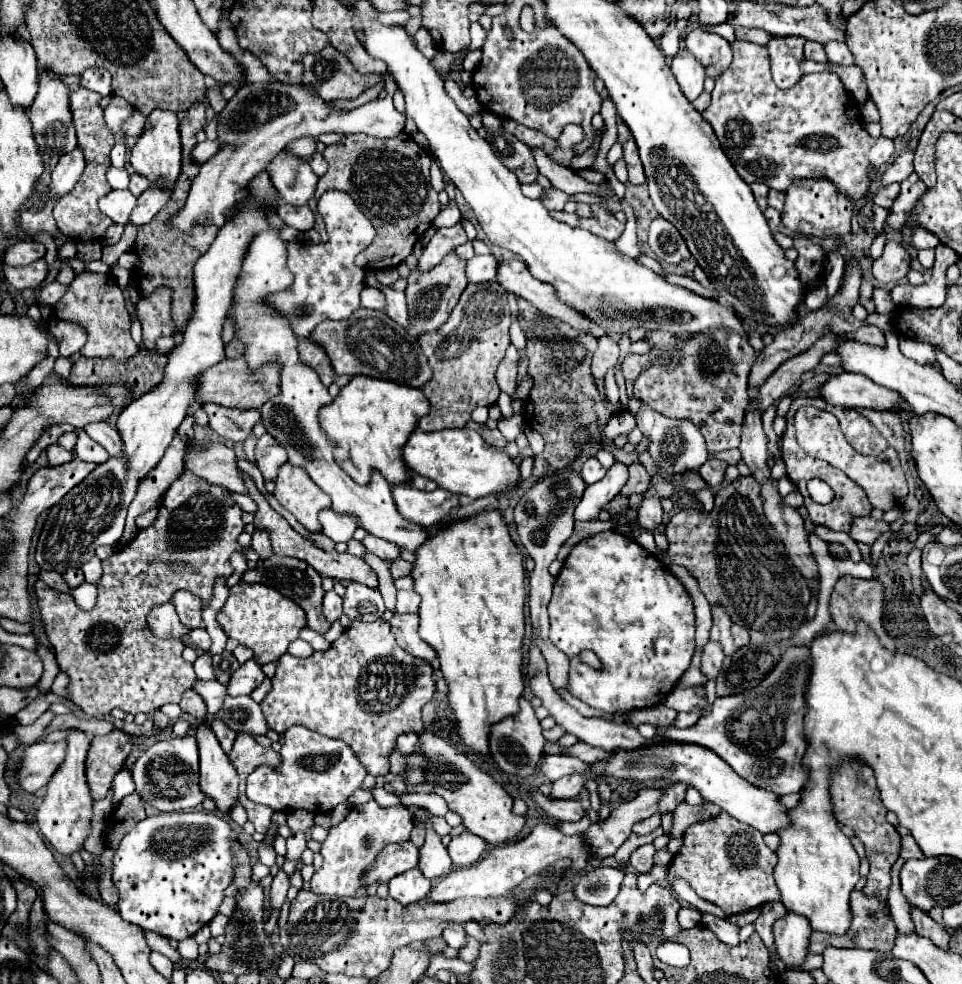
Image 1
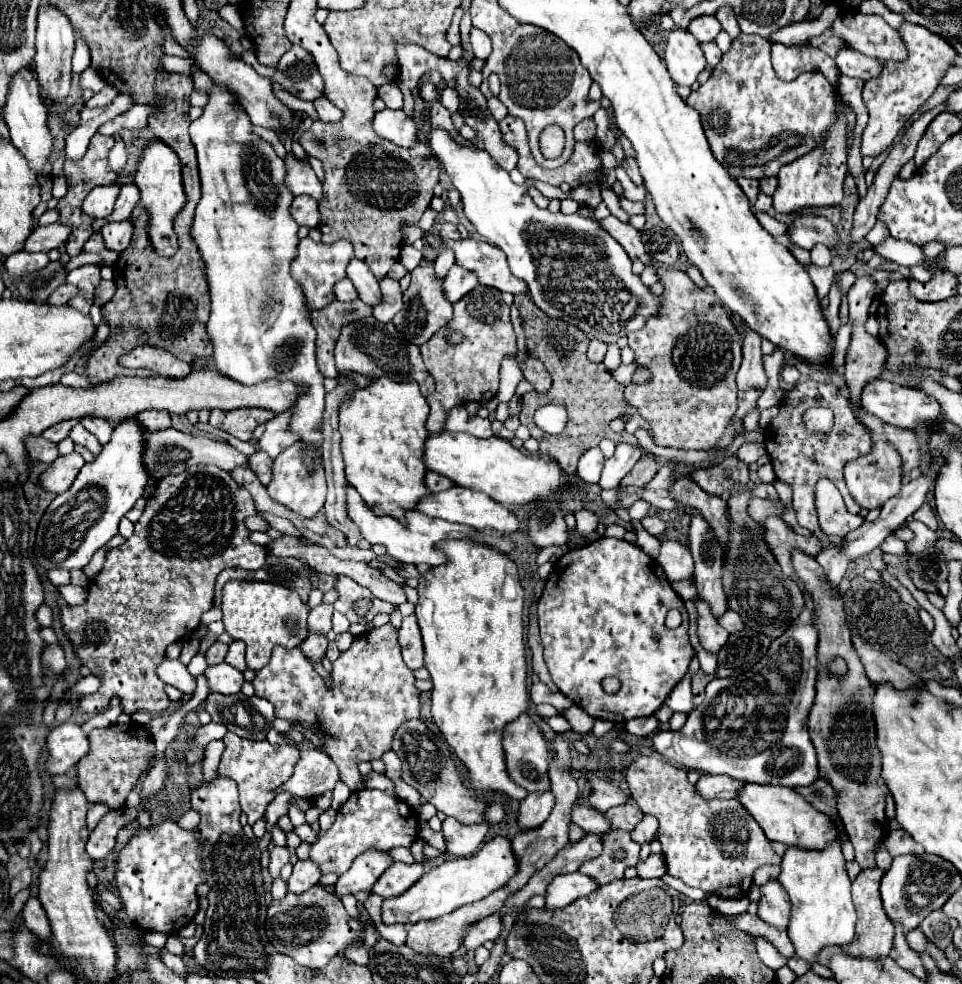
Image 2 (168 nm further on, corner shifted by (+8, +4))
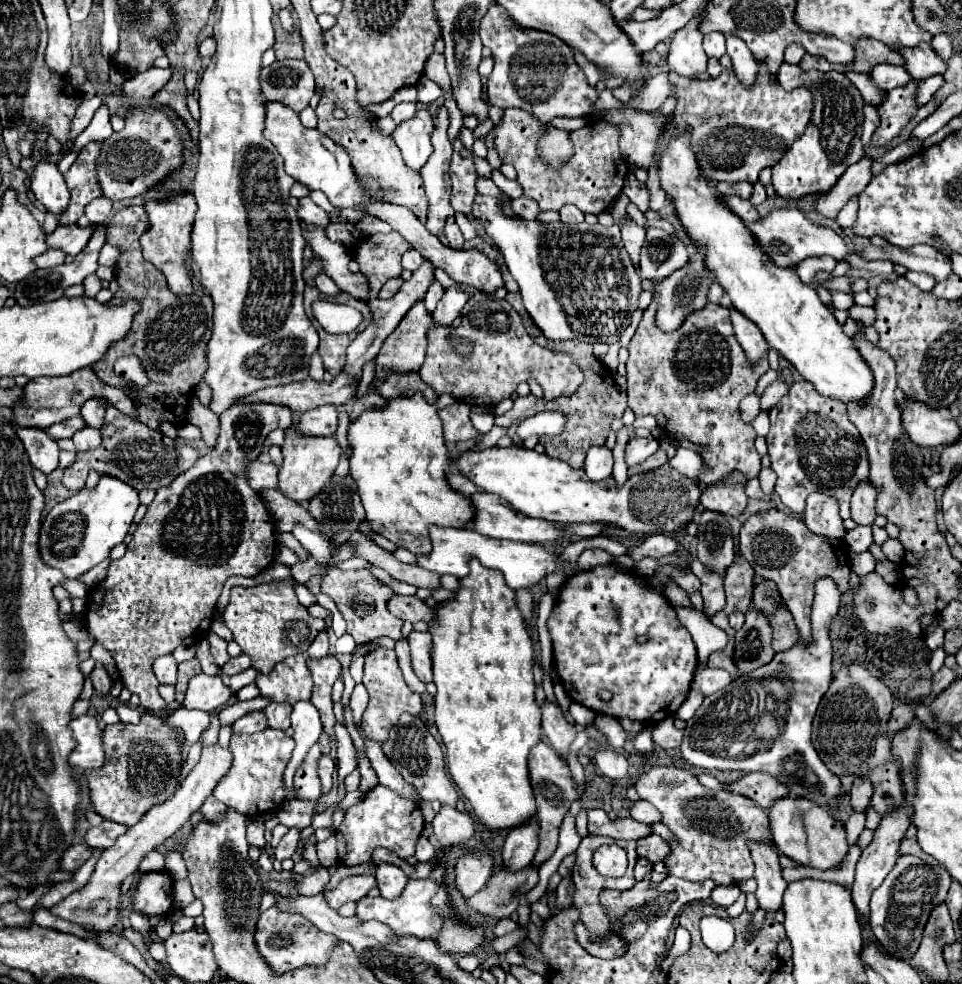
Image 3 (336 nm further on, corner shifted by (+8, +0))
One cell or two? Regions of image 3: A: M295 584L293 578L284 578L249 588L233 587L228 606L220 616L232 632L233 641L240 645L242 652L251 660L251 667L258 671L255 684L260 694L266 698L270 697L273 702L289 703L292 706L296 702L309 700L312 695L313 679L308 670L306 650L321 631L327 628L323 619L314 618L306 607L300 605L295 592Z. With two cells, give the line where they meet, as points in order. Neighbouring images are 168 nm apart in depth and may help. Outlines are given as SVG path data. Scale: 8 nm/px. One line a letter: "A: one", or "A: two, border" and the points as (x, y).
A: two, border (305, 655), (303, 653), (292, 654), (278, 662), (265, 674), (259, 674)

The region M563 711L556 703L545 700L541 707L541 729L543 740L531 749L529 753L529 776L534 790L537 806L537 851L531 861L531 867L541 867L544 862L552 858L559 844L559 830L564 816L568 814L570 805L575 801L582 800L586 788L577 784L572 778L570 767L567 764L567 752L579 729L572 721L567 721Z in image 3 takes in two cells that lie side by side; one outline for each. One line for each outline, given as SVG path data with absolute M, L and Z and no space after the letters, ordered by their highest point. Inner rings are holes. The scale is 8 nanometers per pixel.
M545 700L541 707L541 729L545 743L567 760L567 752L579 729L572 721L567 721L556 703Z
M545 740L531 749L529 753L529 776L534 790L535 801L537 806L537 851L531 861L531 867L541 867L544 862L552 858L559 844L559 830L562 826L564 816L568 814L570 805L575 801L582 800L582 796L586 793L586 788L577 784L575 778L572 778L570 767L567 760L562 759L555 749L552 749Z

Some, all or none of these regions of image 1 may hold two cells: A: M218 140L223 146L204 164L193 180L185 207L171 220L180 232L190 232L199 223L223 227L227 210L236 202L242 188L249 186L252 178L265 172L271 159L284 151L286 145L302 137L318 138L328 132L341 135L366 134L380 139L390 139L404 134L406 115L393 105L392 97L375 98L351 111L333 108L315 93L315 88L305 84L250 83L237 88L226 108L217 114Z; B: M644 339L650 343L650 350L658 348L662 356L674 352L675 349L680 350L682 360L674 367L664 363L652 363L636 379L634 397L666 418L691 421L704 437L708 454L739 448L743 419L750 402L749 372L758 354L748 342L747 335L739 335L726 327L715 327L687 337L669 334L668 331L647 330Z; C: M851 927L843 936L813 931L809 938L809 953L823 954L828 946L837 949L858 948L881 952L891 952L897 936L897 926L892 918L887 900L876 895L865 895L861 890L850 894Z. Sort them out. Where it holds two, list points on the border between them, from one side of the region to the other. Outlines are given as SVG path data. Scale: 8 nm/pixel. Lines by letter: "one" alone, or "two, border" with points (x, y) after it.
A: one
B: one
C: one

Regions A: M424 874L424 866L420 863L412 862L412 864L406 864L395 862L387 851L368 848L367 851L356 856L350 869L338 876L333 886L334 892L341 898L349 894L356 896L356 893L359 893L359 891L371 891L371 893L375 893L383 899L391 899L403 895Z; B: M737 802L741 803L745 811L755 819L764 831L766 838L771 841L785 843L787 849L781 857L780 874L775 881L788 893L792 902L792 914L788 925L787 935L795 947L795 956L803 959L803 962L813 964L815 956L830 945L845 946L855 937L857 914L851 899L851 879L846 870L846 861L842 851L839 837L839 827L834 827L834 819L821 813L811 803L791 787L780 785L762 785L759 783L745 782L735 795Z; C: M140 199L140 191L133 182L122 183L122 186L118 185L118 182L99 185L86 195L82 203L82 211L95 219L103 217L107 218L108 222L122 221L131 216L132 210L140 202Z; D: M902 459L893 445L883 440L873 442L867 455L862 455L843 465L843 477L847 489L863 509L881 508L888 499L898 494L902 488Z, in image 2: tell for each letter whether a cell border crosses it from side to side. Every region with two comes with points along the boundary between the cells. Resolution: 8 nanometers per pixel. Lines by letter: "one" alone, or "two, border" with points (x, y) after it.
A: two, border (394, 861), (373, 883), (371, 890)
B: two, border (836, 840), (833, 839), (823, 848), (819, 849), (795, 845), (787, 846)
C: two, border (121, 186), (111, 212), (107, 217)
D: one

